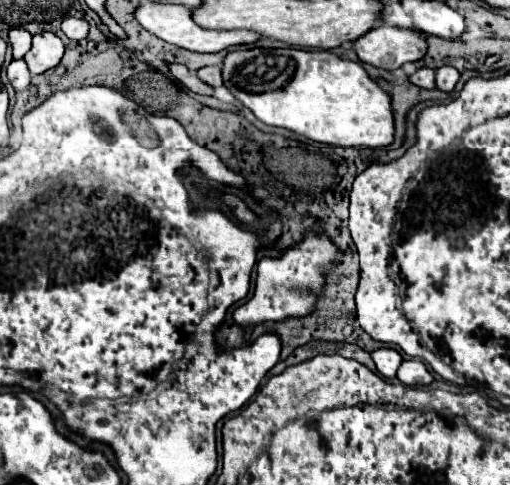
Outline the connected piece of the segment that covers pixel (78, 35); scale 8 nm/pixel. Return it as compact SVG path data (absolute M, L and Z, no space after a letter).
M66 17L62 21L62 31L68 39L84 39L88 35L88 23L84 19L76 19L76 17Z

